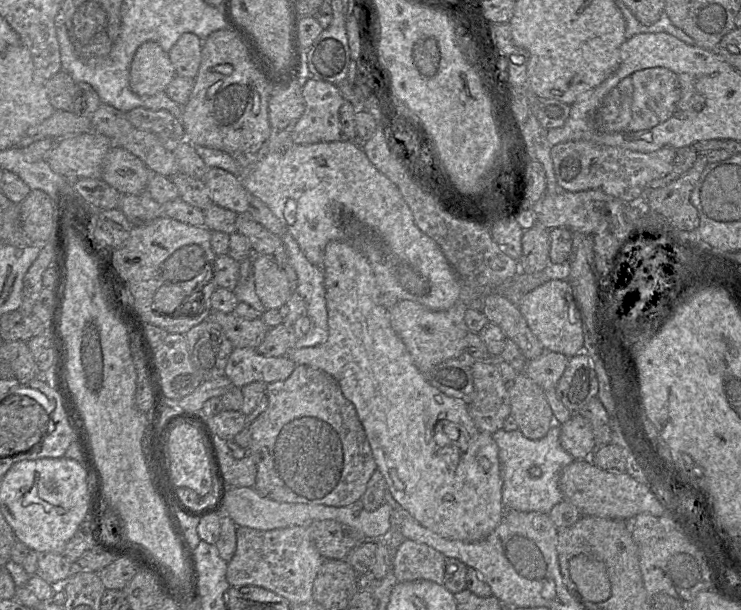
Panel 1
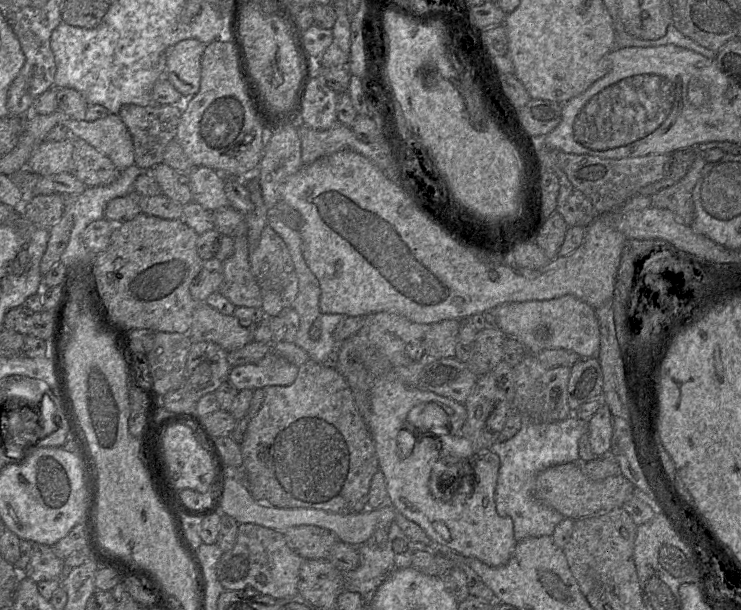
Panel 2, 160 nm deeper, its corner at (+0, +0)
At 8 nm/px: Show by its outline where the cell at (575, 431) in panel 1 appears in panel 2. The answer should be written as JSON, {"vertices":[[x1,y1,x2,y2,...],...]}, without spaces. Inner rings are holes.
{"vertices":[[602,404,598,411,588,420,587,428,592,452,597,457,609,454,613,426,611,412,606,404]]}

